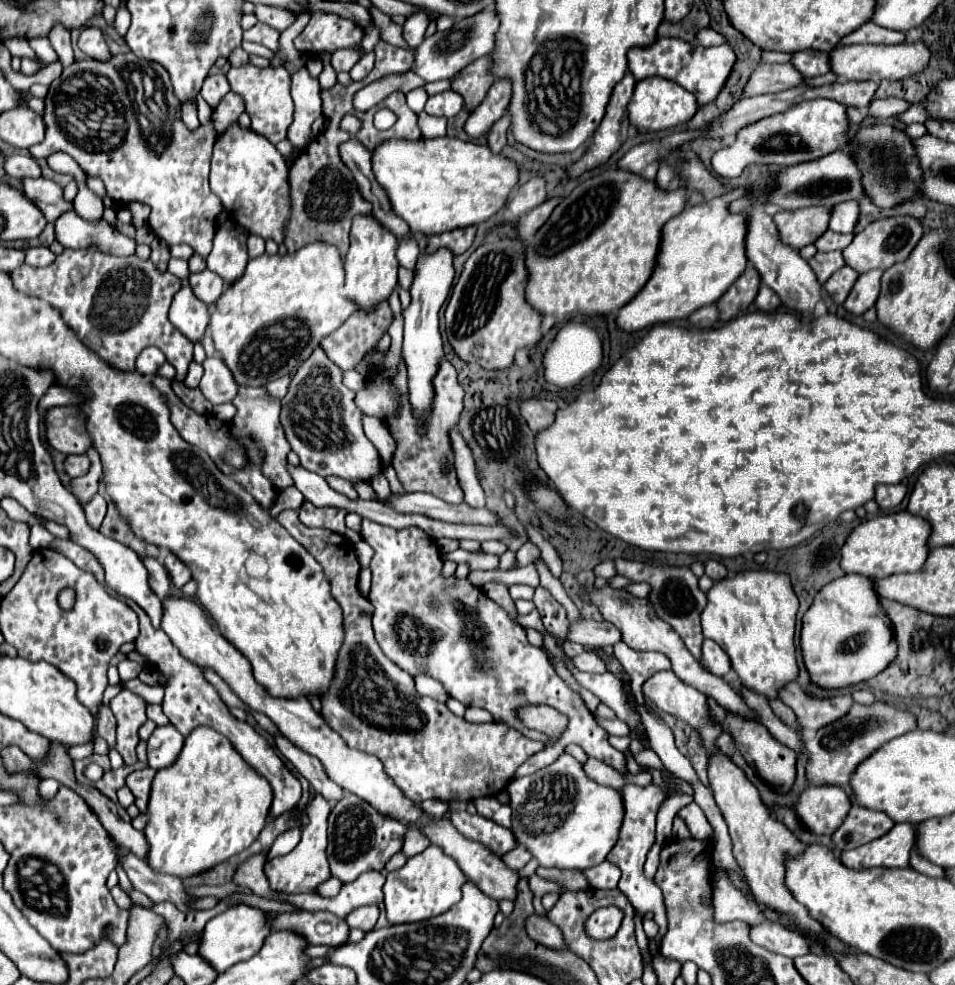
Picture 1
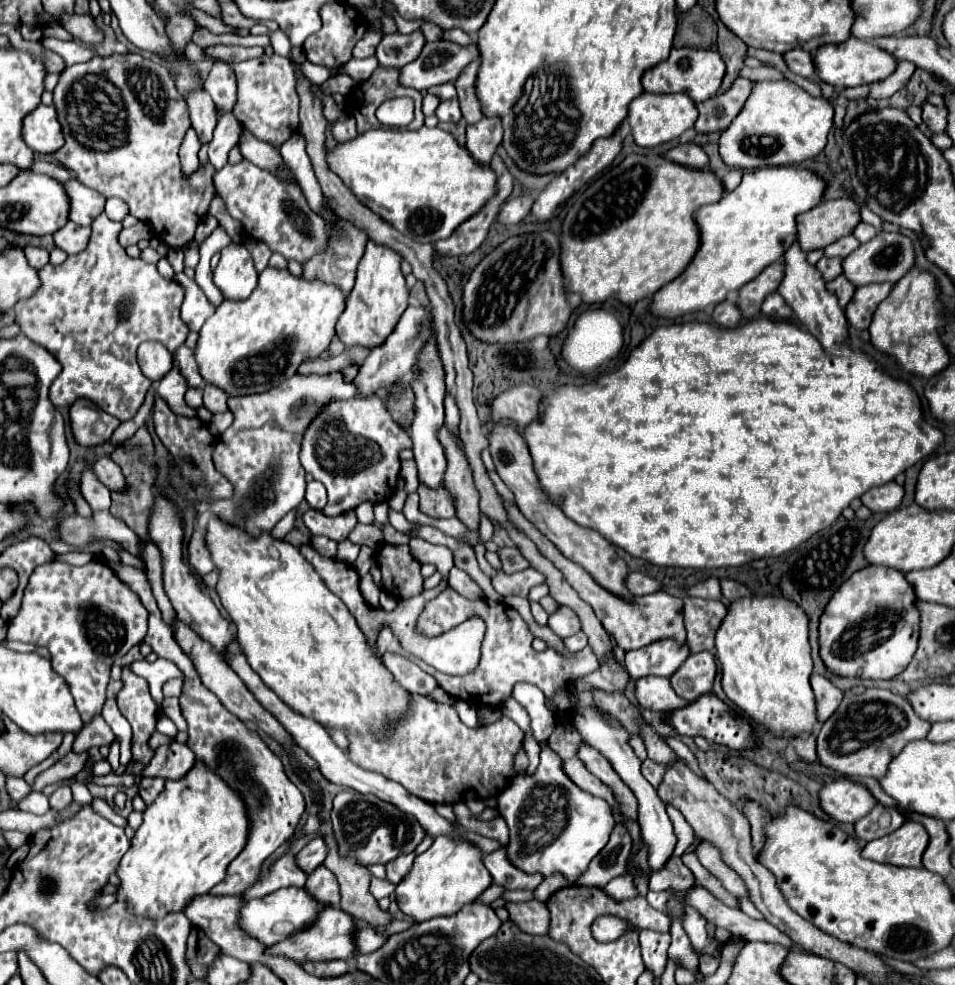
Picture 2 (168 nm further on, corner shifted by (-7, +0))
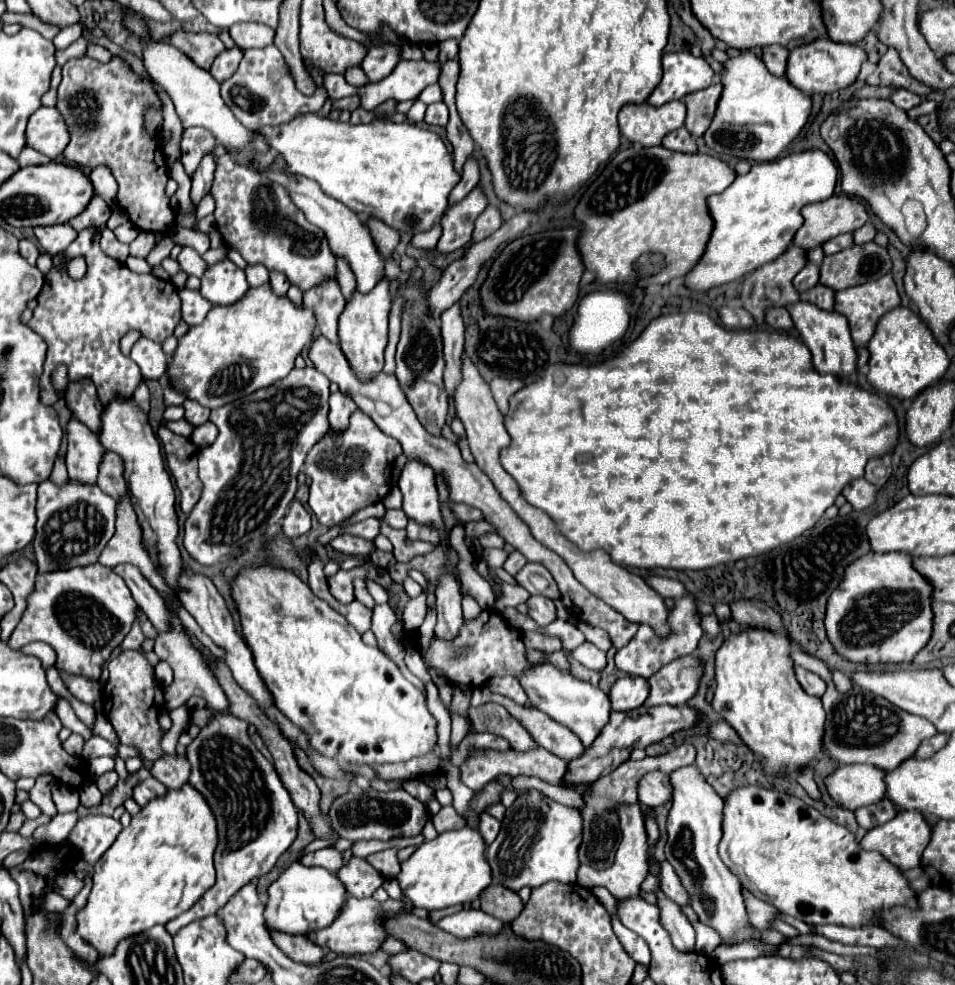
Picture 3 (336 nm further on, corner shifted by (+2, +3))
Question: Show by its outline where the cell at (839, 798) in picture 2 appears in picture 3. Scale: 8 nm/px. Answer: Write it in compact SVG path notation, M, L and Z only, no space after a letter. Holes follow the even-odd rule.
M846 764L826 778L830 796L846 810L874 804L886 796L886 770L870 764Z

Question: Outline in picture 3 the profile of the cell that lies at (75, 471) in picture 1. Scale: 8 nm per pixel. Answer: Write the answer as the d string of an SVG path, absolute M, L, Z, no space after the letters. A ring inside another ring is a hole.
M106 452L102 460L102 468L98 474L98 486L118 500L118 496L126 494L126 480L124 480L124 460L114 454Z

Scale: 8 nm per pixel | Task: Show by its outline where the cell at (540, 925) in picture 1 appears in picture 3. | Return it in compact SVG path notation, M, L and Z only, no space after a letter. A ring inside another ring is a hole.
M490 884L480 894L480 908L486 914L502 920L504 924L510 924L514 922L514 918L518 918L524 904L516 892L510 892L508 888L502 888L500 884Z

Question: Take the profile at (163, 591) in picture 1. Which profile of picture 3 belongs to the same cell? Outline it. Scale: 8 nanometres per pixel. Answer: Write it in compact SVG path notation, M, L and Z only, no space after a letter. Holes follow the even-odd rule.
M46 480L38 486L38 504L36 504L36 536L34 536L34 556L36 556L36 566L38 574L44 572L56 572L56 570L70 570L70 568L84 568L88 564L94 564L96 558L100 556L102 548L108 544L108 540L114 534L114 518L116 518L116 500L102 492L96 484L82 484L78 480L68 480L64 486L54 484L52 480Z

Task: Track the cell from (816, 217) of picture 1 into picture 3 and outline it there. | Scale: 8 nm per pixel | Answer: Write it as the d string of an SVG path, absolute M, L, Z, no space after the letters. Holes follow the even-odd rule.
M836 194L824 202L802 208L802 216L804 224L796 232L794 244L804 246L806 250L824 244L838 234L854 232L870 220L866 206L858 198Z

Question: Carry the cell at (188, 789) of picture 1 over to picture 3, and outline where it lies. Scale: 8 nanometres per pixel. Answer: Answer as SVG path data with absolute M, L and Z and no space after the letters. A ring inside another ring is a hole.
M186 786L186 788L182 788L180 792L172 792L172 790L168 790L168 796L166 796L166 798L152 800L146 808L142 808L142 810L132 818L130 826L124 828L124 830L118 834L118 838L114 840L114 844L112 844L112 846L104 852L104 856L94 864L94 874L92 874L92 882L94 882L94 886L92 886L92 892L90 892L90 896L88 896L88 900L86 900L86 906L76 914L78 934L80 934L88 944L92 944L92 946L98 950L100 956L110 956L110 954L114 954L114 950L116 950L116 946L120 944L120 940L130 938L130 936L136 936L136 934L142 934L142 932L150 930L150 928L156 926L156 924L166 924L166 922L178 918L182 912L190 910L190 908L202 898L202 894L204 894L210 886L214 886L214 878L216 878L216 874L214 874L212 856L214 856L216 842L218 842L218 830L216 830L214 814L210 812L210 806L206 804L206 800L202 800L202 794L200 794L198 790Z

